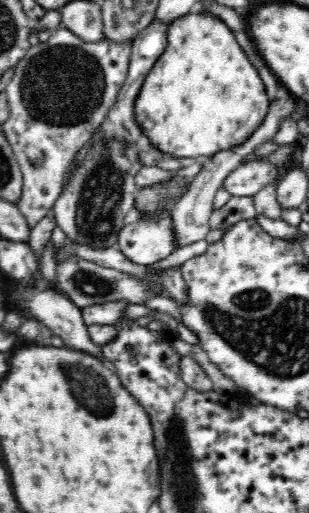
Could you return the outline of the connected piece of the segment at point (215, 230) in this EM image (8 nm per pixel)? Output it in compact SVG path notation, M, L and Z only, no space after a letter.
M232 196L229 202L221 209L214 210L210 218L210 230L207 232L206 241L209 244L219 242L223 234L231 226L242 222L243 220L255 219L257 210L253 197Z

